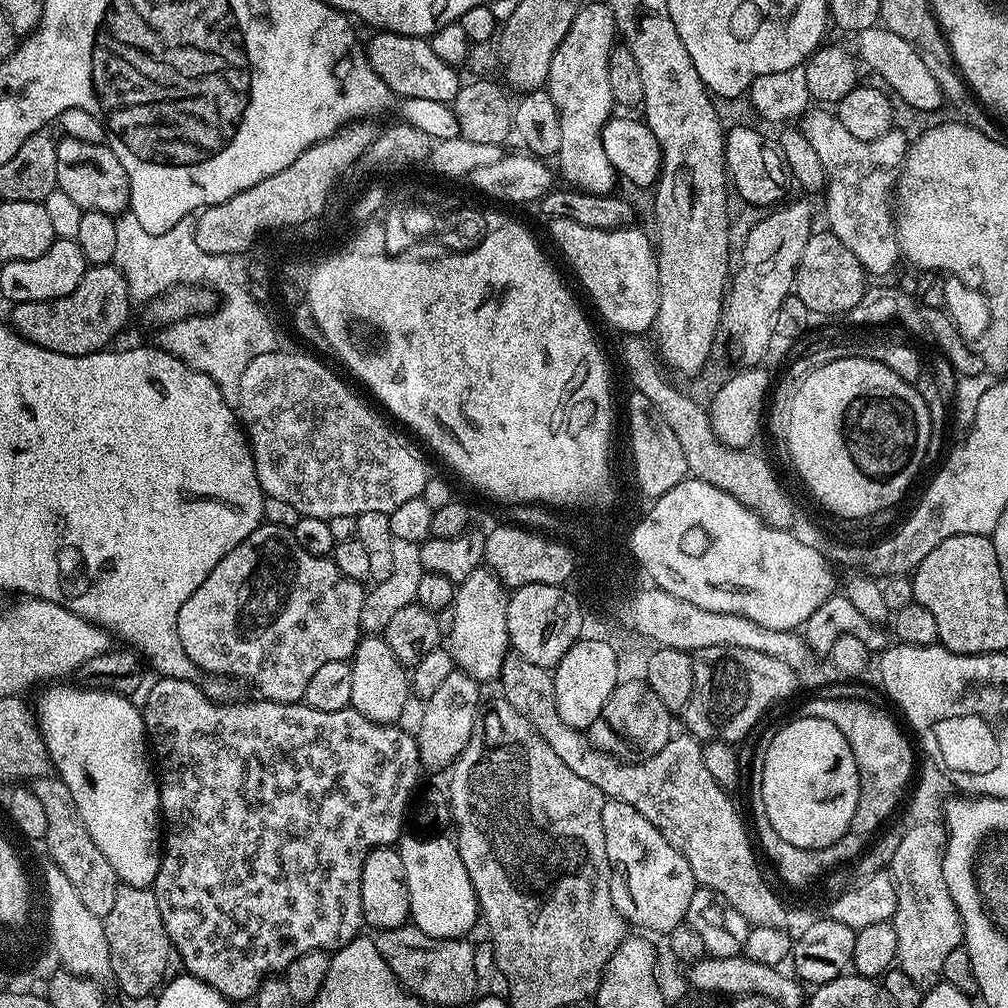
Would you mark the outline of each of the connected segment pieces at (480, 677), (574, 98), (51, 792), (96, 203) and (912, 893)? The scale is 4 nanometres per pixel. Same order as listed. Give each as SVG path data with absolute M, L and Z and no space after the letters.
M487 566L476 568L474 574L457 587L456 598L452 602L454 630L446 633L446 647L452 653L453 665L466 675L473 676L477 682L495 681L510 651L506 626L508 597L503 582Z
M585 3L574 18L570 30L566 30L562 46L554 50L546 85L550 98L554 98L554 106L558 106L562 122L562 146L558 161L560 160L560 172L564 175L563 183L581 192L603 196L609 195L615 189L612 187L618 183L614 166L610 166L610 158L606 158L606 150L602 150L600 137L614 112L606 70L617 40L614 14L608 9L607 3Z
M49 774L41 780L31 781L30 787L34 794L38 794L42 806L46 809L46 834L43 843L48 844L51 863L58 867L70 878L74 890L78 890L78 898L98 917L110 914L114 906L114 898L120 889L120 879L114 874L114 866L106 862L106 854L98 850L94 838L86 830L82 818L78 814L78 806L74 806L74 798L70 790L66 790L66 782L62 782L55 775Z
M64 136L57 143L56 153L58 154L57 189L62 194L68 195L83 212L98 210L98 214L117 217L129 211L130 182L126 178L126 170L122 170L122 162L114 158L107 143L82 142L78 138Z
M931 820L925 824L912 824L904 828L902 843L898 845L898 850L894 850L894 858L890 865L890 875L896 884L896 909L890 921L898 938L896 964L906 974L910 974L910 978L914 978L914 982L924 990L941 983L950 950L961 947L964 943L964 926L954 906L954 898L950 898L946 890L946 878L942 876L944 847L947 841L948 833L943 823Z

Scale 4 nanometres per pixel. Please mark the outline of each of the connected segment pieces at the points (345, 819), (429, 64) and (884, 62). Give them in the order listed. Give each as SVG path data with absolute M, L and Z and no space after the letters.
M160 678L160 679L159 679L159 680L158 680L158 682L157 682L157 685L156 685L156 686L154 686L154 690L152 690L152 691L151 691L151 693L150 693L150 698L148 698L148 699L147 699L147 701L146 701L146 704L145 704L145 705L144 705L144 706L143 706L143 707L142 707L142 715L143 715L143 717L144 717L144 730L145 730L145 733L146 733L146 736L147 736L147 739L148 739L148 740L149 740L149 741L150 741L150 748L151 748L151 751L152 751L152 752L153 752L153 753L154 753L154 764L155 764L155 767L156 767L156 768L157 768L157 769L158 769L158 783L159 783L159 785L160 785L160 810L161 810L161 813L162 813L162 820L163 820L163 823L164 823L164 824L165 824L165 825L166 825L166 832L167 832L167 836L166 836L166 839L165 839L165 840L164 840L164 841L163 841L163 844L162 844L162 855L161 855L161 857L160 857L160 869L159 869L159 870L158 870L158 874L157 874L157 875L156 875L156 883L155 883L155 885L154 885L154 891L155 891L155 893L156 893L156 897L157 897L157 898L158 898L158 910L162 910L162 922L163 922L163 923L164 923L164 925L165 925L165 926L166 926L166 934L167 934L167 935L168 935L168 937L169 937L169 938L170 938L170 942L171 942L171 943L172 943L172 947L173 947L173 949L174 949L174 952L175 952L175 955L176 955L176 956L177 956L177 957L178 957L178 960L181 960L181 962L182 962L182 963L184 963L184 968L183 968L183 971L184 971L184 972L185 972L185 973L187 973L187 975L190 975L190 976L193 976L193 977L194 977L194 978L198 978L198 979L199 979L199 980L201 980L201 981L202 981L202 982L206 982L206 983L207 983L207 984L209 984L209 985L210 985L210 986L214 986L214 990L218 990L218 991L219 991L219 992L220 992L220 993L221 993L221 994L222 994L222 995L223 995L223 996L225 996L225 998L226 998L226 999L228 999L228 1000L231 1000L231 1001L233 1001L233 1002L239 1002L239 1000L244 1000L244 999L246 999L246 998L247 998L247 996L248 996L248 999L249 999L249 998L252 998L252 997L255 997L255 995L256 995L256 992L257 992L257 991L258 991L258 990L259 990L259 988L260 988L260 984L261 984L261 983L263 983L263 981L264 981L264 980L265 980L265 979L267 979L267 978L268 978L268 977L271 977L271 976L272 976L272 975L273 975L273 974L280 974L280 973L283 973L283 972L284 972L284 971L285 971L285 970L286 970L286 969L288 969L288 967L289 967L289 966L290 966L290 962L294 962L294 958L302 958L302 954L310 954L310 953L311 953L311 952L326 952L326 953L329 953L329 954L331 954L331 953L333 953L333 952L335 952L335 951L336 951L336 949L338 949L338 948L341 948L341 947L342 947L342 946L346 946L346 945L347 945L347 944L348 944L348 943L349 943L349 942L351 942L351 941L352 941L352 940L355 940L355 939L356 939L356 937L357 937L357 936L359 936L359 935L361 935L361 932L362 932L362 929L363 929L363 928L364 928L364 927L365 927L365 923L364 923L364 911L363 911L363 910L362 910L362 870L363 870L363 869L364 869L364 859L366 859L366 857L368 857L368 855L369 855L369 854L371 854L371 853L372 853L372 851L373 851L373 850L375 850L375 848L387 848L387 847L389 847L389 846L392 846L392 845L395 845L395 844L396 844L396 843L397 843L397 841L399 841L399 839L400 839L400 837L401 837L401 835L402 835L402 833L403 833L403 832L404 832L404 831L405 831L405 828L404 828L404 816L405 816L405 820L406 820L406 813L407 813L407 812L408 812L408 811L409 811L409 808L410 808L410 801L411 801L411 800L412 800L412 799L413 799L413 796L414 796L414 793L415 793L415 792L416 792L416 791L417 791L417 788L418 788L418 783L417 783L417 784L416 784L416 779L418 779L418 778L419 778L419 776L420 776L420 772L421 772L421 773L422 773L422 765L421 765L421 763L420 763L420 747L419 747L419 746L417 746L417 745L416 745L416 737L415 737L415 735L413 735L413 733L412 733L412 732L411 732L411 731L409 731L409 732L403 732L403 730L402 730L402 729L400 729L400 726L397 726L397 725L396 725L396 724L379 724L379 723L378 723L378 722L374 722L374 721L373 721L373 720L371 720L371 719L370 719L370 718L366 718L366 717L365 717L365 716L363 716L363 715L362 715L362 714L358 714L358 710L354 710L354 709L353 709L353 708L351 708L351 706L349 706L349 707L346 707L346 708L343 708L343 709L342 709L342 710L334 710L334 711L333 711L333 712L327 712L327 711L326 711L326 710L314 710L314 709L313 709L313 708L312 708L312 707L311 707L311 706L309 706L309 704L306 704L306 703L303 703L303 702L301 702L301 703L299 703L299 704L279 704L279 703L278 703L278 702L274 702L274 701L273 701L273 700L266 700L266 699L263 699L263 698L256 698L256 701L254 701L254 702L253 702L253 704L215 704L215 702L214 702L214 701L212 701L212 700L211 700L211 698L210 698L210 697L208 697L208 696L207 696L207 694L206 694L206 693L204 693L204 692L203 692L203 690L202 690L202 689L200 689L200 688L199 688L199 687L200 687L200 686L201 686L201 685L200 685L200 684L199 684L199 683L196 683L196 682L193 682L193 681L190 681L190 680L170 680L170 679L167 679L167 678Z
M380 30L366 40L366 51L376 79L390 89L393 97L406 100L430 98L434 102L446 104L458 94L462 83L462 77L458 74L460 72L438 58L427 39Z
M875 26L857 32L854 40L856 40L857 48L855 48L855 51L858 53L863 67L865 64L865 69L868 72L877 72L886 78L895 93L910 107L914 108L917 113L932 112L939 104L943 105L945 103L938 82L934 82L934 74L930 74L930 66L926 66L921 51L911 45L910 42L883 26Z

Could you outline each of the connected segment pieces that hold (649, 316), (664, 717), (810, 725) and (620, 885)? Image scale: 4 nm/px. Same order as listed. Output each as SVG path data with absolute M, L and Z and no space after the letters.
M562 218L561 220L551 221L552 227L552 240L558 247L564 251L566 259L572 263L572 268L576 271L576 276L580 279L582 287L588 291L588 296L592 299L594 307L600 311L600 316L612 328L617 328L618 331L624 332L623 334L644 334L655 325L656 315L658 314L658 262L656 261L656 249L653 241L648 241L648 236L644 232L639 232L639 227L633 226L630 228L619 228L618 230L594 230L590 226L582 226L579 222L570 222L570 218Z
M621 679L610 694L610 698L606 698L606 706L602 706L602 714L598 714L598 718L586 730L586 735L589 745L600 752L616 756L619 760L635 762L658 754L658 750L666 746L666 742L674 735L672 720L674 720L673 713L669 712L666 706L662 706L662 698L658 698L658 694L654 694L652 687L643 679Z
M797 715L789 724L784 724L772 736L772 741L768 744L768 749L764 752L764 765L760 768L760 784L758 791L762 794L762 803L766 806L766 818L770 818L770 826L778 830L778 838L790 842L790 846L799 848L821 848L822 846L836 846L845 835L849 835L852 819L854 818L854 806L858 806L858 790L860 789L860 779L858 778L858 766L854 762L854 754L850 750L850 742L842 738L838 726L826 722L826 718L802 718Z
M608 800L602 810L602 830L606 834L606 854L612 867L610 894L614 906L629 925L637 924L648 932L669 934L676 926L685 923L684 915L690 906L690 898L698 887L694 874L686 862L686 858L634 806L621 800Z

